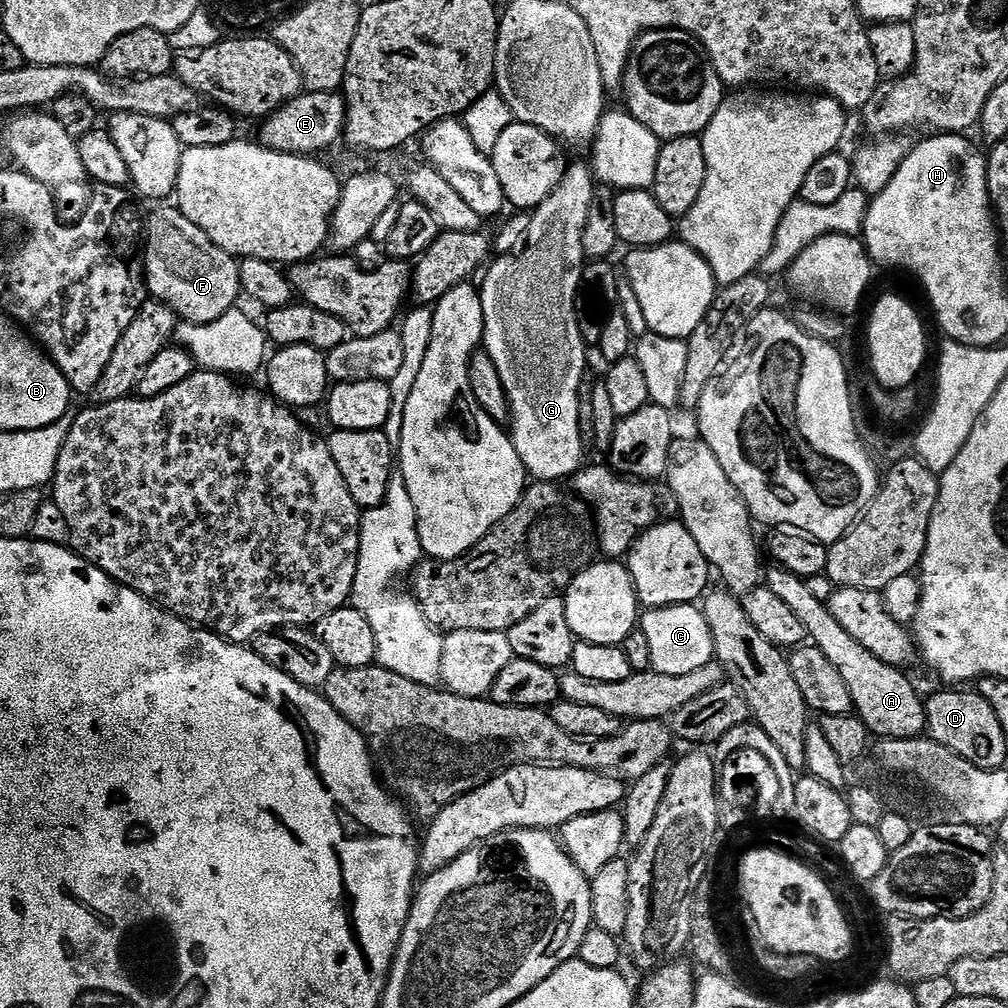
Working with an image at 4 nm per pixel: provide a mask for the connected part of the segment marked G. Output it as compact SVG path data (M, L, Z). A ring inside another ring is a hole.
M573 163L568 171L564 173L564 177L559 186L557 186L553 192L548 195L547 198L531 213L532 221L530 222L530 230L526 234L524 243L520 245L517 251L511 254L497 255L495 259L491 261L490 267L487 271L483 273L483 276L485 275L484 285L481 283L478 288L480 297L482 298L482 310L484 311L483 347L490 354L490 358L494 358L494 366L498 366L498 374L502 378L502 384L508 394L510 425L512 424L512 428L510 427L512 444L518 450L518 458L522 458L524 469L527 470L529 477L535 478L540 482L567 481L569 478L575 476L585 463L584 452L586 452L586 445L582 442L582 434L578 430L578 398L580 397L580 389L585 383L584 363L588 360L589 349L586 347L582 334L578 330L576 302L578 299L578 293L581 291L579 288L582 288L584 269L586 267L586 257L582 250L582 230L586 226L586 218L588 217L588 211L592 205L593 191L594 173L591 167L589 167L587 163Z

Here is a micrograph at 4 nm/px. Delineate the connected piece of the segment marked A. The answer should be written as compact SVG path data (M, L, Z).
M772 566L772 569L769 572L767 569L766 572L766 586L770 590L774 590L774 594L778 594L778 598L782 598L782 602L786 602L786 606L790 606L790 610L794 610L794 614L798 614L798 620L804 626L807 639L811 641L815 648L822 650L822 654L826 654L826 658L830 658L830 662L838 670L838 674L842 674L842 678L850 690L855 715L860 717L861 722L867 726L873 737L897 740L898 738L914 738L915 736L923 737L925 735L928 727L926 710L924 709L925 697L923 695L920 697L916 693L915 686L903 676L905 673L901 669L882 662L877 656L870 654L870 650L866 650L866 646L862 646L862 642L854 642L854 638L850 638L850 634L846 634L846 630L842 630L838 618L834 618L834 614L830 614L828 605L818 602L818 598L814 598L805 577L796 576L785 568Z

